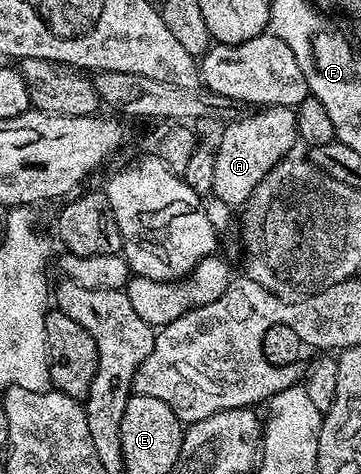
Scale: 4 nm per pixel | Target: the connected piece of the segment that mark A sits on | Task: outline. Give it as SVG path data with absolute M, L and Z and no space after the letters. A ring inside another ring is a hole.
M264 106L247 113L251 114L224 125L221 140L214 147L211 194L219 197L225 205L236 208L247 205L257 184L261 184L261 180L265 180L272 168L292 153L291 145L297 142L295 112L292 107Z

